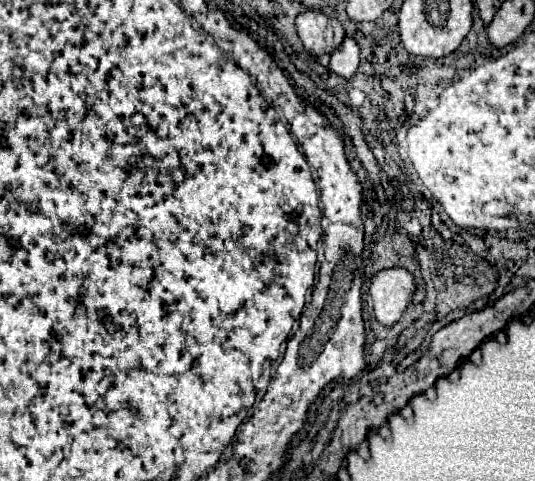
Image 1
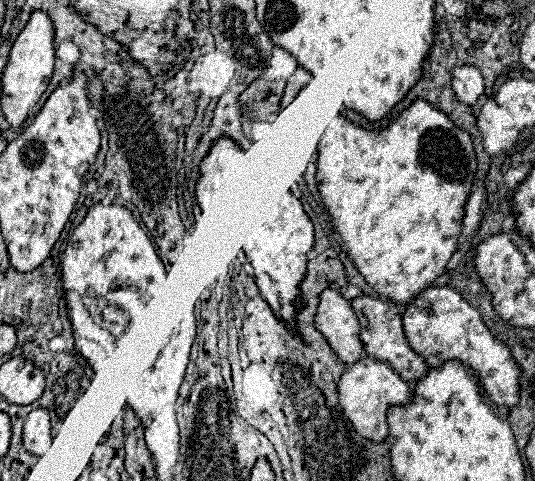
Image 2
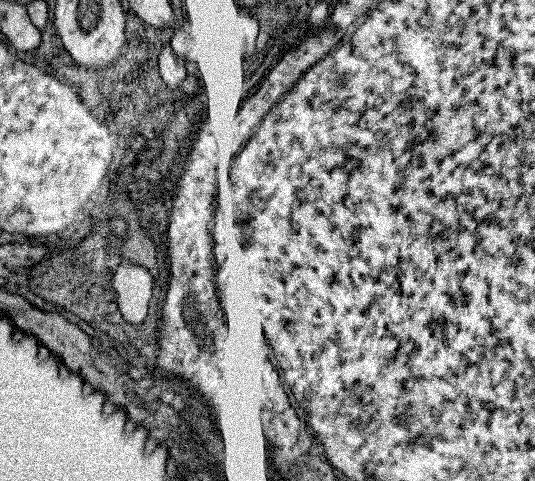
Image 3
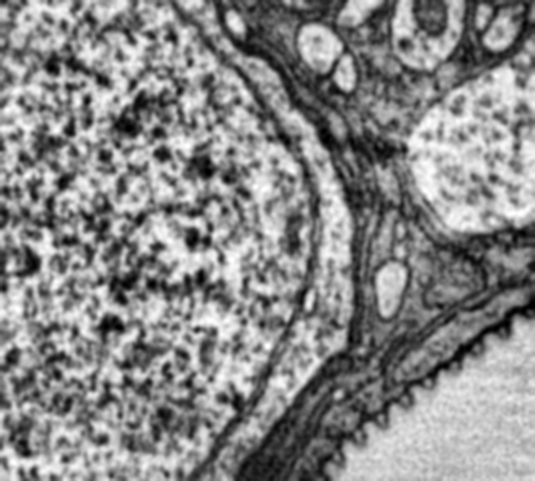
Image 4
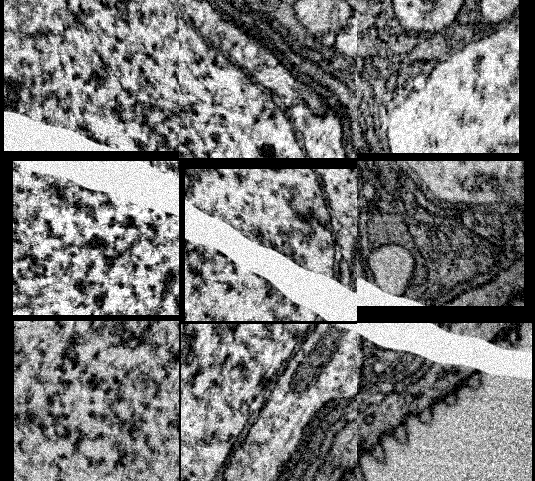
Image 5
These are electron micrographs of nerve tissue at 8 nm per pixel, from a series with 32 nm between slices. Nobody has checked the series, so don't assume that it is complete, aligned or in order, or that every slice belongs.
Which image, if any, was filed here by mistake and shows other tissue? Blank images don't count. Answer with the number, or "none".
2

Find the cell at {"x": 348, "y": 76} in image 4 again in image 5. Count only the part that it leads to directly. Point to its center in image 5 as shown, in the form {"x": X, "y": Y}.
{"x": 353, "y": 38}

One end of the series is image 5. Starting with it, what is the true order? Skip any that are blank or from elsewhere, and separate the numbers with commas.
5, 1, 3, 4

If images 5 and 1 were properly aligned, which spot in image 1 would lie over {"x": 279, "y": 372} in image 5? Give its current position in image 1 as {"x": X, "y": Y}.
{"x": 281, "y": 353}

